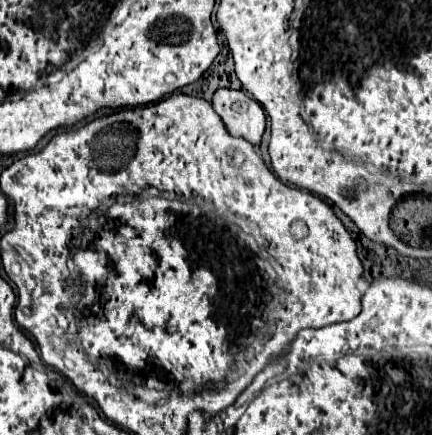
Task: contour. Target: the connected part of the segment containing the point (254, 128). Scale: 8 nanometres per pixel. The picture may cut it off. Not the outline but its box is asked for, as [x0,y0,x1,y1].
[212,87,266,147]

